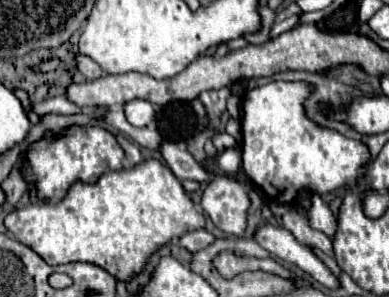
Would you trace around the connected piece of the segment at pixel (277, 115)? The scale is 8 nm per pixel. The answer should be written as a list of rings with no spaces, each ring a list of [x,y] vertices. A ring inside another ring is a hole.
[[[270,82],[250,90],[242,100],[244,106],[242,166],[268,200],[292,204],[302,190],[308,190],[312,194],[316,192],[328,194],[340,186],[354,186],[356,178],[364,174],[364,164],[368,162],[368,150],[364,150],[360,142],[346,138],[336,130],[328,130],[312,124],[302,110],[302,102],[308,94],[310,94],[310,86],[306,86],[304,82]]]

